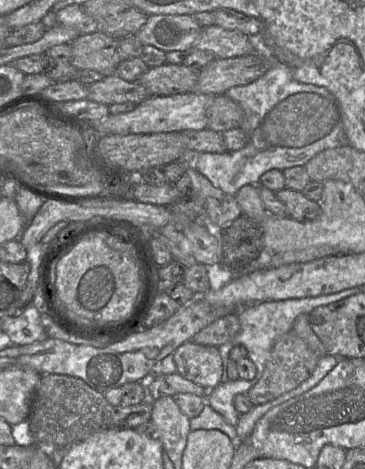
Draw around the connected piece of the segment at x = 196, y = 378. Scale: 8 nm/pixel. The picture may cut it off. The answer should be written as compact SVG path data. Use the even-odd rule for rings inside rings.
M192 340L181 344L173 353L177 372L207 389L221 383L222 359L218 347L201 345Z

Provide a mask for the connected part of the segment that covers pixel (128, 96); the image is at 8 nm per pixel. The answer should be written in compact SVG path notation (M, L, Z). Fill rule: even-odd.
M112 73L88 85L86 99L106 105L124 102L137 105L150 97L147 89L138 81L129 82Z

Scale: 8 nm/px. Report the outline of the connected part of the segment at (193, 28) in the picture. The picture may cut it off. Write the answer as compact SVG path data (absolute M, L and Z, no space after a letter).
M151 15L135 33L143 46L151 45L164 52L188 52L200 37L200 26L192 15Z

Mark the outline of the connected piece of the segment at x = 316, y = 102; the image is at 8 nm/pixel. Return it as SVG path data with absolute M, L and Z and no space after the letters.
M272 61L269 70L255 81L230 88L225 95L243 110L240 128L247 136L246 145L240 150L225 153L188 153L182 159L188 167L194 167L205 176L214 187L235 196L245 185L256 185L262 174L276 169L283 171L296 166L304 166L318 153L346 145L342 111L336 97L326 88L296 81L291 69L283 63Z

